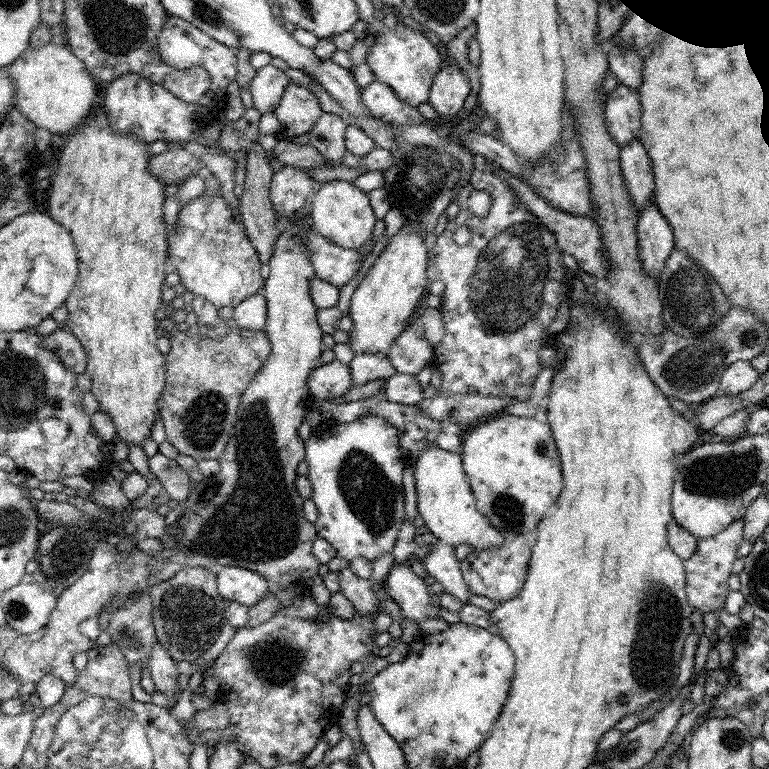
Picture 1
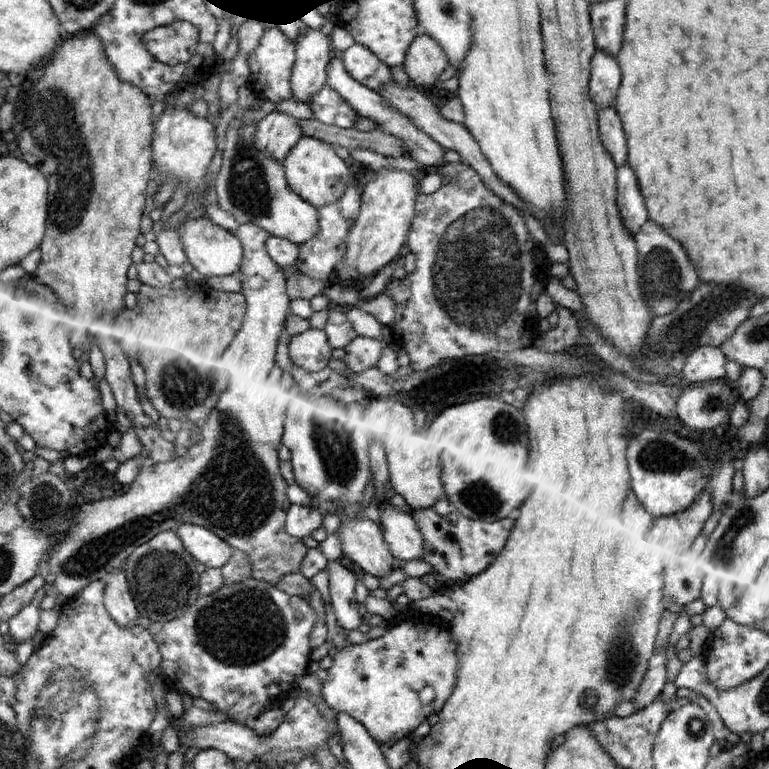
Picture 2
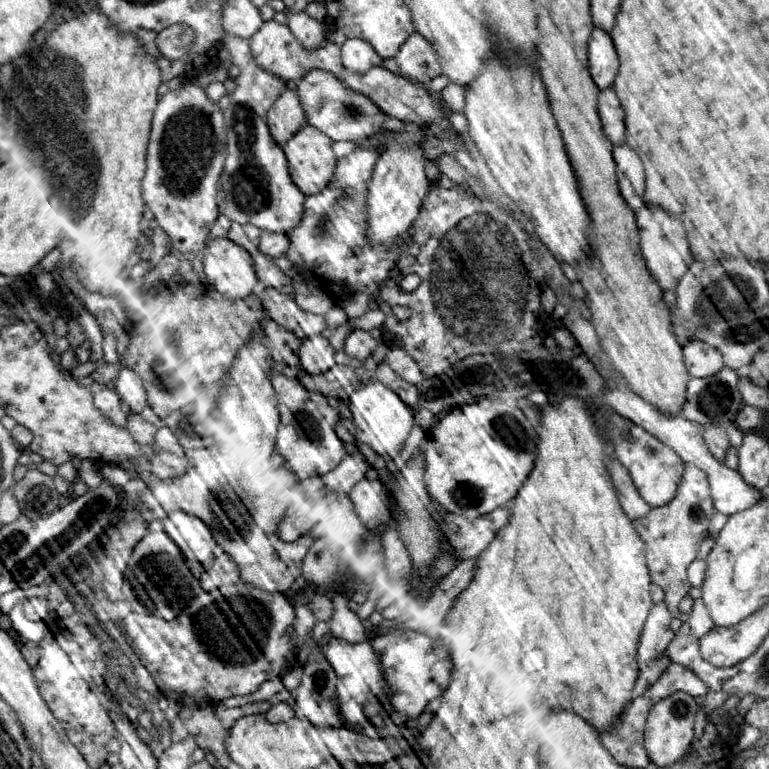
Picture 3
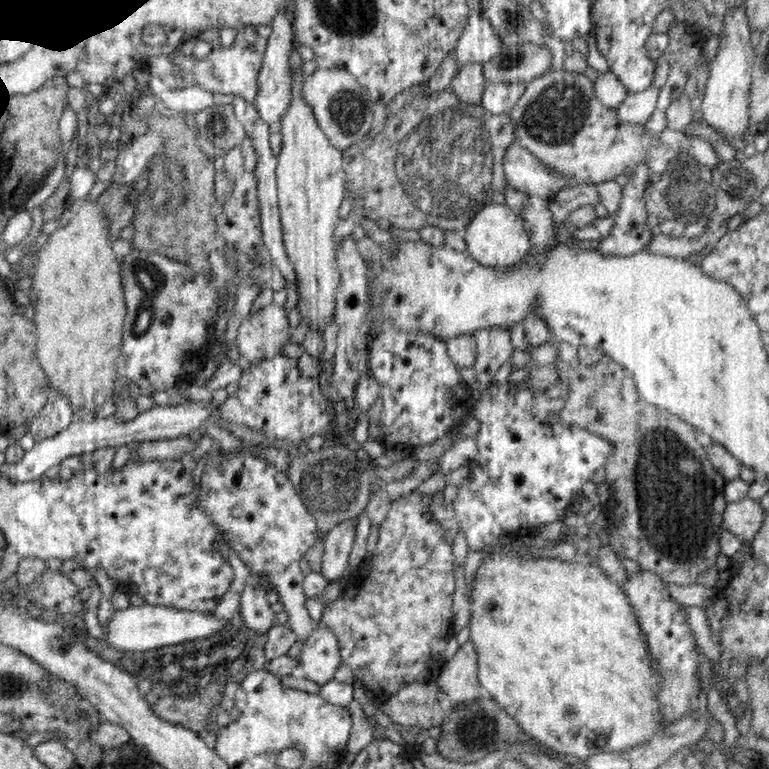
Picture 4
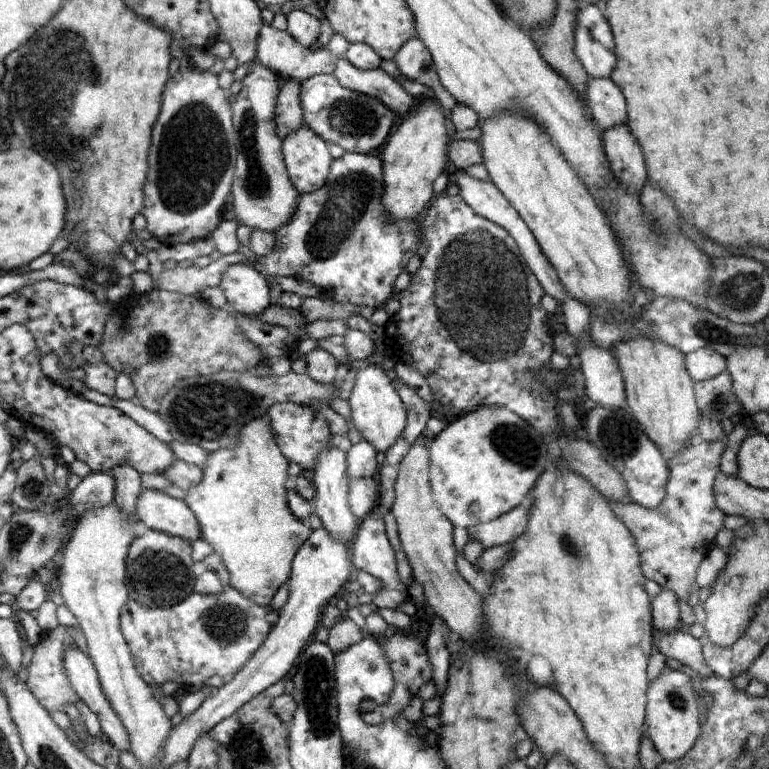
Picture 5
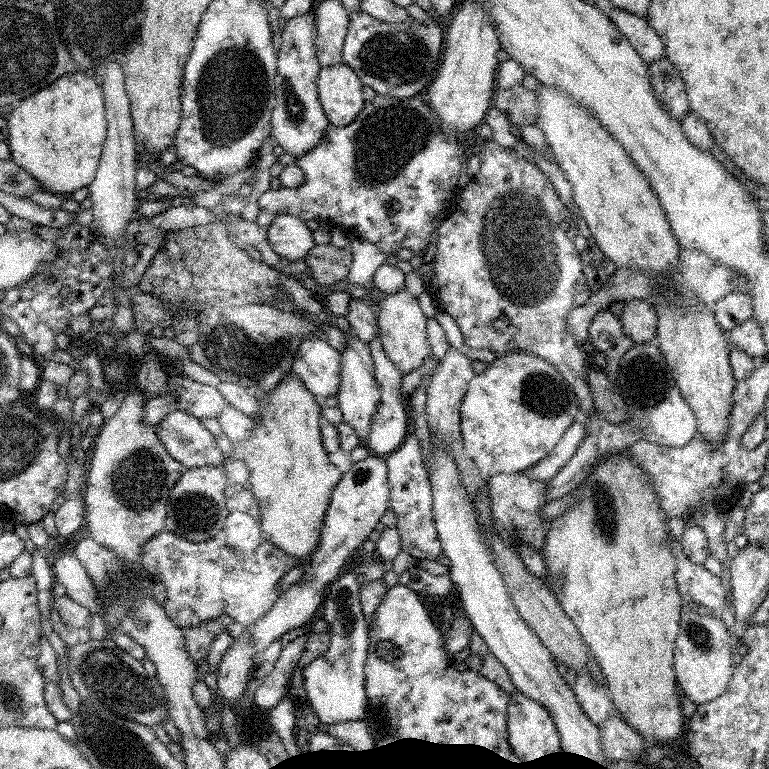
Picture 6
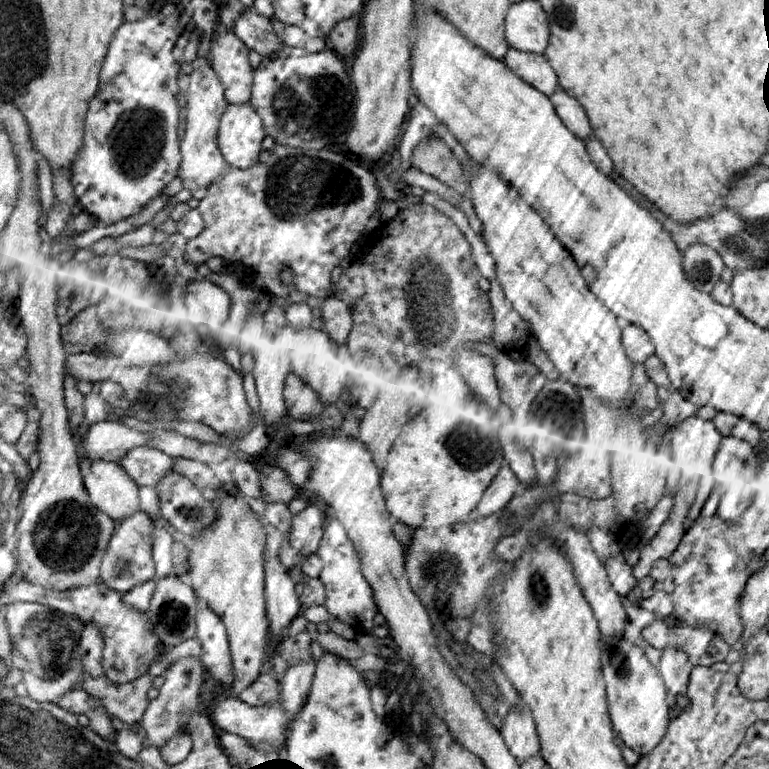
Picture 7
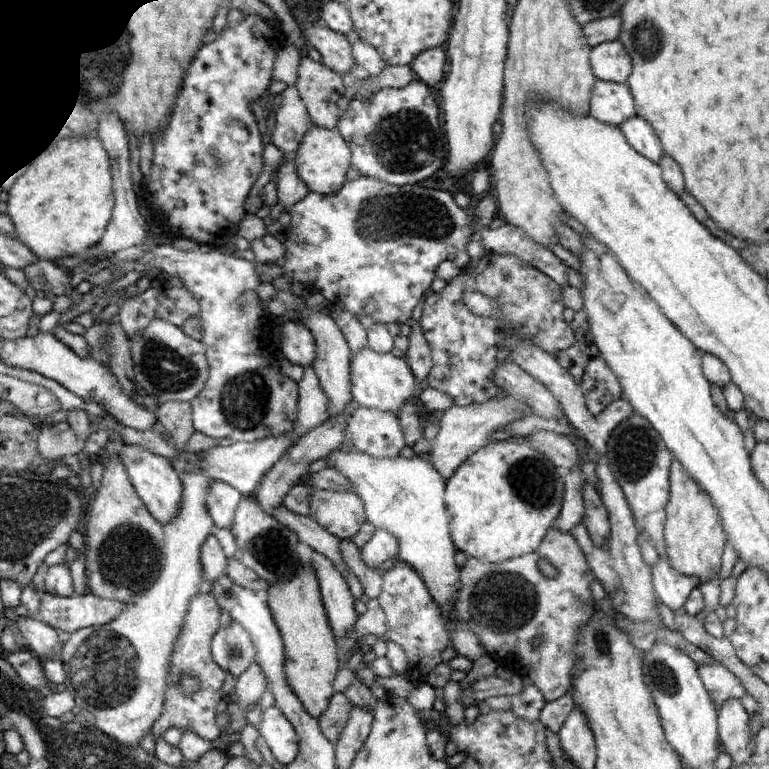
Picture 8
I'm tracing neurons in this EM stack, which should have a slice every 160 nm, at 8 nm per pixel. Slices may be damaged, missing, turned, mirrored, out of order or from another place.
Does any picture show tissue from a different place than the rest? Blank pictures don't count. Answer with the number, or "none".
4

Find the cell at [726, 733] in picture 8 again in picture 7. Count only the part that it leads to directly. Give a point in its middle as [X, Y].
[675, 669]

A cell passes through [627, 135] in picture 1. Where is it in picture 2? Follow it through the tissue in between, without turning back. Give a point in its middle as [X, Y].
[606, 74]

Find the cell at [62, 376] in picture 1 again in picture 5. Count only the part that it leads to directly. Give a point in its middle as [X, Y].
[105, 439]

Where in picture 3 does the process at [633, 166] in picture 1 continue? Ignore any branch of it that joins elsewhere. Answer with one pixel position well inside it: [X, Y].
[611, 113]

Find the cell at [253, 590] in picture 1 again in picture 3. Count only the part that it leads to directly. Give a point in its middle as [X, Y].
[189, 532]

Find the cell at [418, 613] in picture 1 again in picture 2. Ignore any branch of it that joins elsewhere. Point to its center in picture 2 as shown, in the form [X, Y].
[362, 541]

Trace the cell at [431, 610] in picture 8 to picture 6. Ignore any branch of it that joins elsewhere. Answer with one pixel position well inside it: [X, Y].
[411, 499]

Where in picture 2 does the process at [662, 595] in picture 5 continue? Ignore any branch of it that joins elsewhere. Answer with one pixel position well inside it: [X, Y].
[655, 681]

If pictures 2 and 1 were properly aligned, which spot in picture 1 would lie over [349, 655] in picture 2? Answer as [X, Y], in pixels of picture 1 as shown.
[380, 682]

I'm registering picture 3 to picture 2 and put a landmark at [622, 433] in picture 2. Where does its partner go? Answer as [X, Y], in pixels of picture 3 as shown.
[625, 431]

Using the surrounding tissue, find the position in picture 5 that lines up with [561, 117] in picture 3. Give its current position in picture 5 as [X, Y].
[566, 122]

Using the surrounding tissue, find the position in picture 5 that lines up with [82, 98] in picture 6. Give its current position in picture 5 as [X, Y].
[41, 164]

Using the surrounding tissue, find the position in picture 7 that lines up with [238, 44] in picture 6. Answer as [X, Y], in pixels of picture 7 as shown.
[146, 94]

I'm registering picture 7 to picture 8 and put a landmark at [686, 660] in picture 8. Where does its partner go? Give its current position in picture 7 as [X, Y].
[624, 626]

